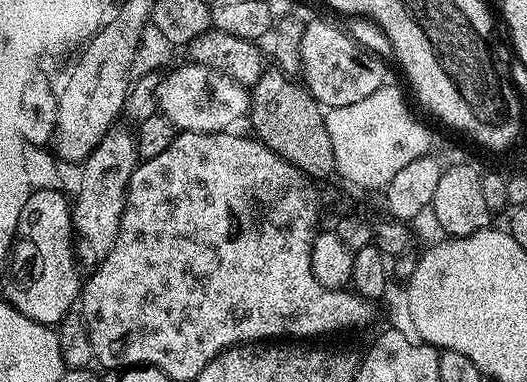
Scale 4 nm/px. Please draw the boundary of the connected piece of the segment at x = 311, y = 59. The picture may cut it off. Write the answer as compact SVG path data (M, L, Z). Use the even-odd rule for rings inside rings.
M314 20L310 25L307 23L302 30L300 76L306 79L304 81L306 91L326 110L339 108L340 106L352 106L352 102L360 102L364 98L368 98L368 94L376 94L376 90L382 87L384 83L384 77L382 77L383 61L378 56L359 47L353 37L343 31L343 29L342 32L336 25L325 24L322 20Z

